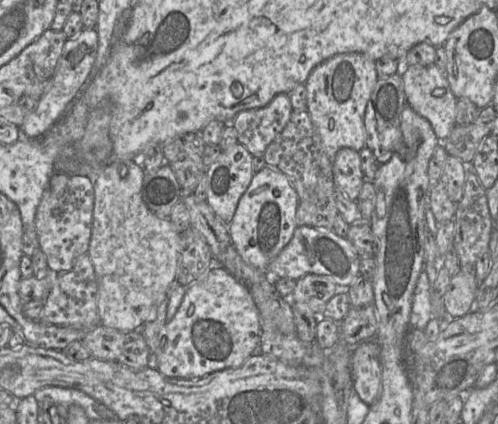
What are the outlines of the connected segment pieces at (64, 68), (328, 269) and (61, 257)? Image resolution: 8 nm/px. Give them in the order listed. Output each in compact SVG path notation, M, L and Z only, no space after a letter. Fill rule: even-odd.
M84 27L77 36L67 38L46 91L35 109L24 118L19 127L24 137L31 140L39 139L66 114L69 103L79 96L80 90L88 78L96 59L97 49L98 34L95 28L87 29Z
M298 226L290 242L271 261L266 272L272 278L287 277L293 280L309 273L329 276L339 287L350 287L360 274L360 261L356 249L346 237L340 237L333 230Z
M53 173L37 207L34 226L48 269L69 271L75 260L88 253L94 207L94 178L80 174Z

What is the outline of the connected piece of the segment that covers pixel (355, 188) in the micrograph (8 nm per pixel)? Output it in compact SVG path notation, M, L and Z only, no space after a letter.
M341 148L332 162L334 184L350 200L356 201L363 183L359 152L351 148Z

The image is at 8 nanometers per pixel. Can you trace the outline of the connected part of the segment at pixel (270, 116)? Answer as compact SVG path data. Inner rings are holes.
M280 93L264 107L240 111L231 124L237 132L237 140L251 155L264 154L268 145L282 132L290 120L293 107L289 94Z

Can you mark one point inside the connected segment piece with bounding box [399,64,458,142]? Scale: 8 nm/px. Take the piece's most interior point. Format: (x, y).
(427, 90)

